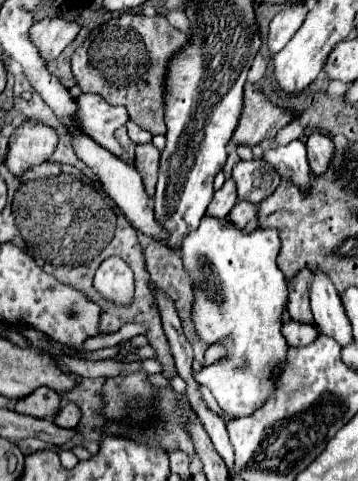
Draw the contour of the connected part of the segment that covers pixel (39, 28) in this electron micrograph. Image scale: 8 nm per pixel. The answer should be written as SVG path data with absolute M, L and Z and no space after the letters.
M44 18L32 26L30 38L48 64L62 54L62 50L76 38L78 30L80 26L76 22L68 22L62 18Z

